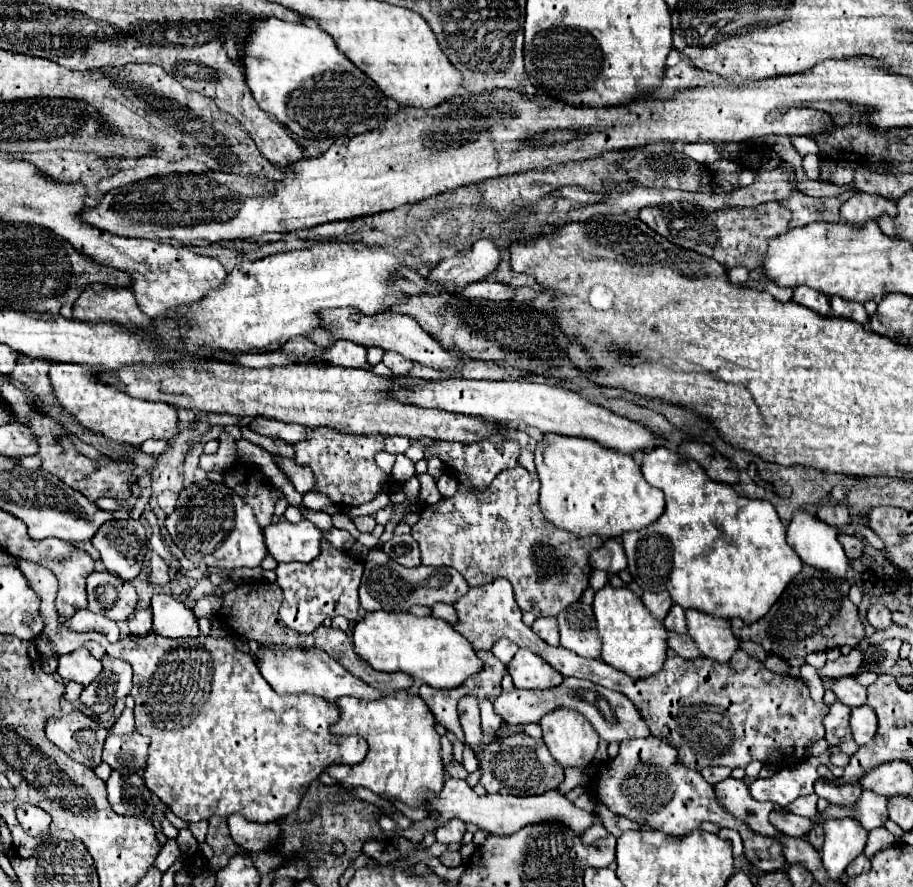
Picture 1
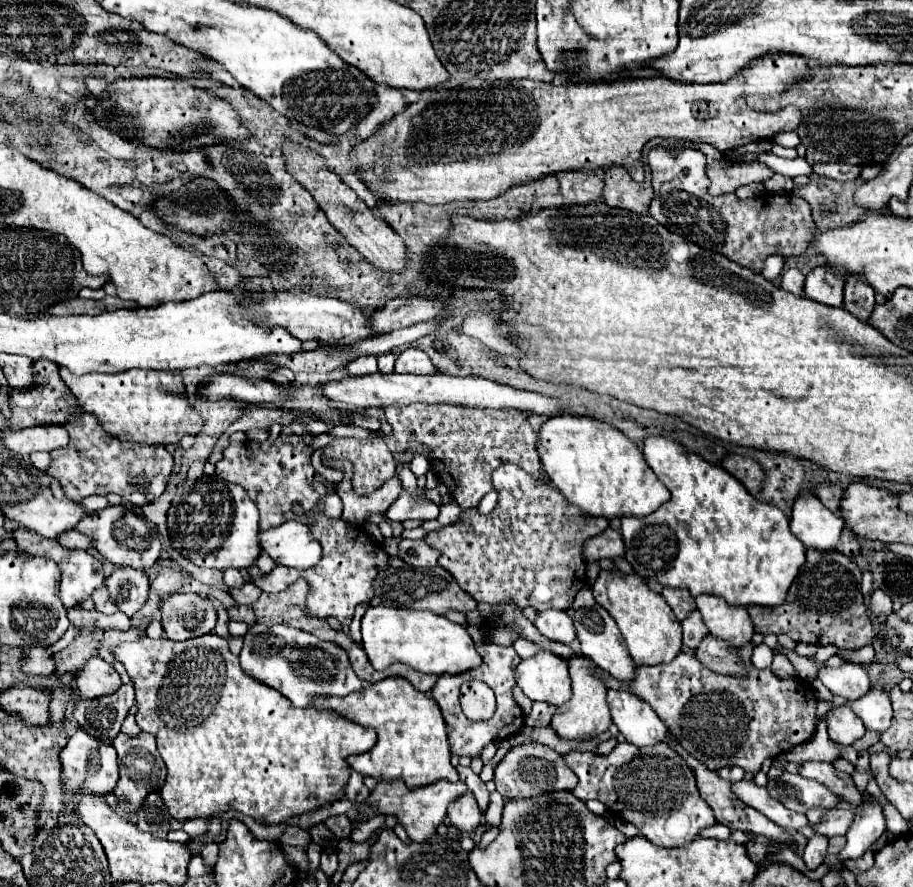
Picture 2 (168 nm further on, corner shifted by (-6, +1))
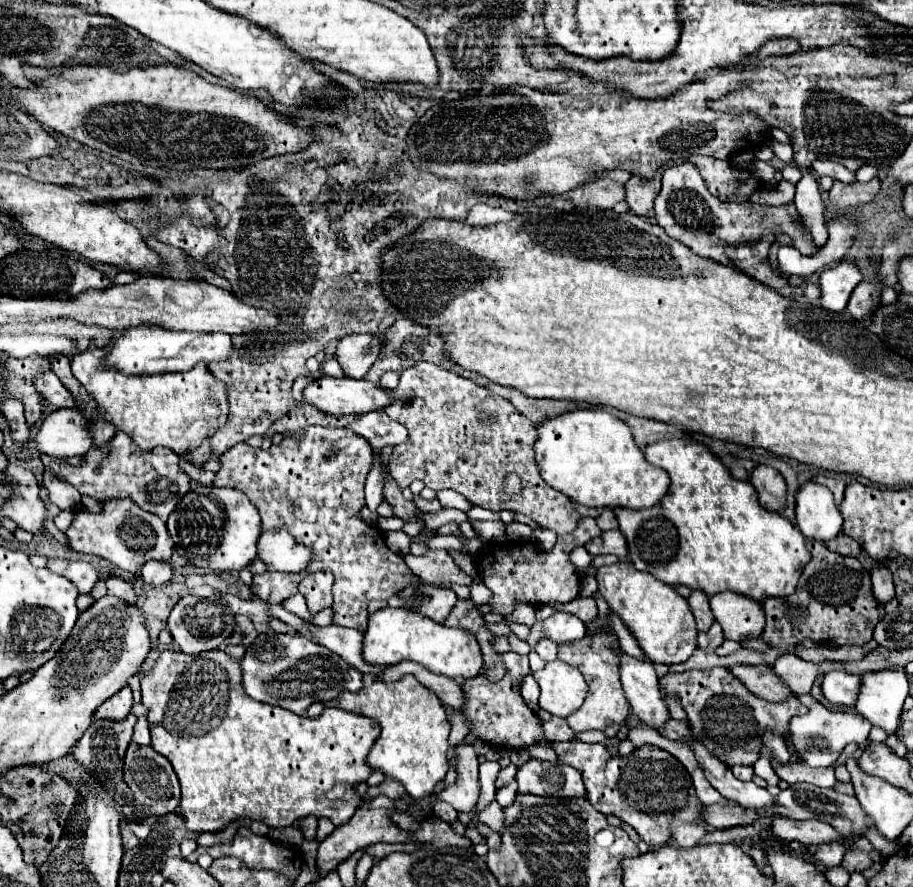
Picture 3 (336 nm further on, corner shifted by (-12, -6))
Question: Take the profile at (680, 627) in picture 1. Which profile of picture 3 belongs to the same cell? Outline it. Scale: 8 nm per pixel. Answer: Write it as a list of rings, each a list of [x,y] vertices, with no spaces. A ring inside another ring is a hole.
[[[714,622],[708,632],[698,632],[698,648],[704,652],[714,652],[722,642],[724,642],[724,636],[718,622]]]

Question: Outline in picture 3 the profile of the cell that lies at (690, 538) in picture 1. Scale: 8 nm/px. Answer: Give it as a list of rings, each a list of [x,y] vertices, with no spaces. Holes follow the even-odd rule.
[[[682,438],[660,440],[650,444],[644,454],[648,462],[664,468],[670,474],[670,490],[666,498],[654,508],[640,512],[616,508],[620,532],[628,540],[630,560],[636,570],[648,572],[666,584],[684,584],[690,590],[704,592],[706,596],[732,590],[762,602],[766,598],[788,598],[794,594],[798,578],[802,576],[802,570],[812,556],[806,548],[804,536],[790,520],[778,512],[768,512],[758,504],[758,496],[752,484],[732,478],[724,464],[700,442]]]

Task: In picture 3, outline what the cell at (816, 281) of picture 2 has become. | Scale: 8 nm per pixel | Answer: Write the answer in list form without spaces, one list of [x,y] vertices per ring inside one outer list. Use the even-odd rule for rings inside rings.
[[[840,262],[834,268],[826,268],[818,276],[818,286],[822,290],[820,304],[826,310],[842,312],[856,284],[860,284],[862,274],[852,262]]]

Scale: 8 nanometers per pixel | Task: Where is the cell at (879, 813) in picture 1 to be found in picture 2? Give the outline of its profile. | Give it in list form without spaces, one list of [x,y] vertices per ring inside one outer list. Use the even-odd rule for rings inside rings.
[[[830,809],[822,819],[820,823],[814,827],[816,835],[822,835],[822,837],[836,837],[836,835],[846,835],[850,825],[852,825],[852,817],[854,817],[854,811],[846,811],[846,809]]]

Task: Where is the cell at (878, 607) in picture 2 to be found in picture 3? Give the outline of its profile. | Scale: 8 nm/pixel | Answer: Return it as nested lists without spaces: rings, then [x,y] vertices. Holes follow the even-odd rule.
[[[874,564],[872,570],[872,586],[874,586],[874,596],[878,598],[880,604],[886,604],[894,598],[894,584],[892,584],[892,574],[888,572],[886,566]]]

